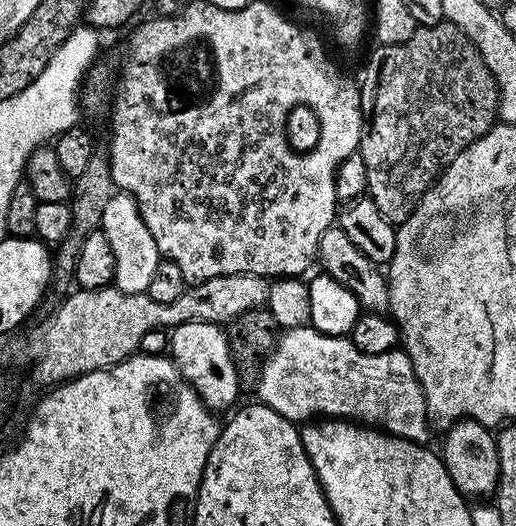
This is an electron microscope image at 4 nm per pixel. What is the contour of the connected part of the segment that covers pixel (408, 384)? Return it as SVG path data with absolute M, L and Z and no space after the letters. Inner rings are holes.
M309 324L284 329L276 337L275 347L259 367L258 386L258 401L296 424L303 424L322 416L327 420L350 420L388 434L396 434L398 438L410 442L430 443L433 422L427 416L423 389L413 372L409 356L399 348L377 356L369 356L356 348L347 336L334 338L317 332Z

